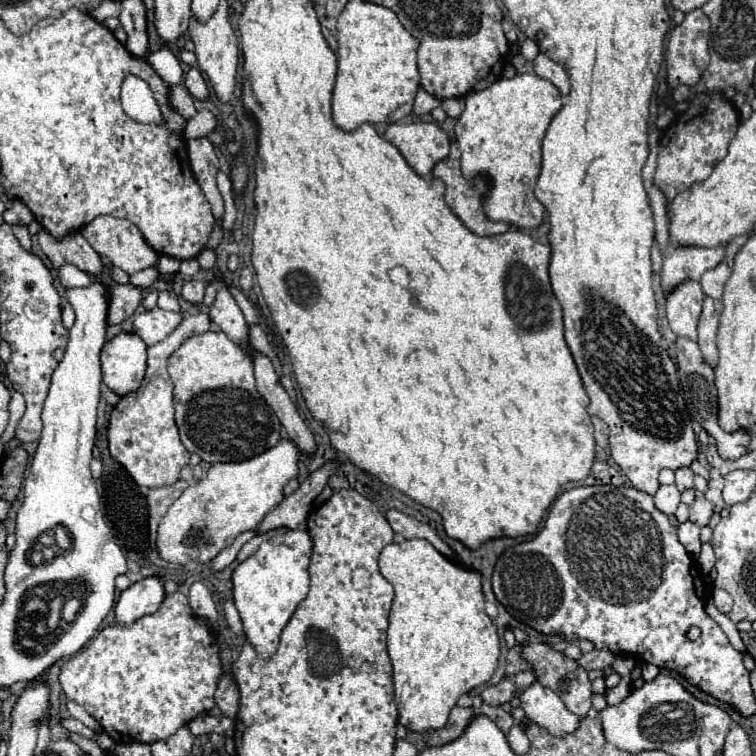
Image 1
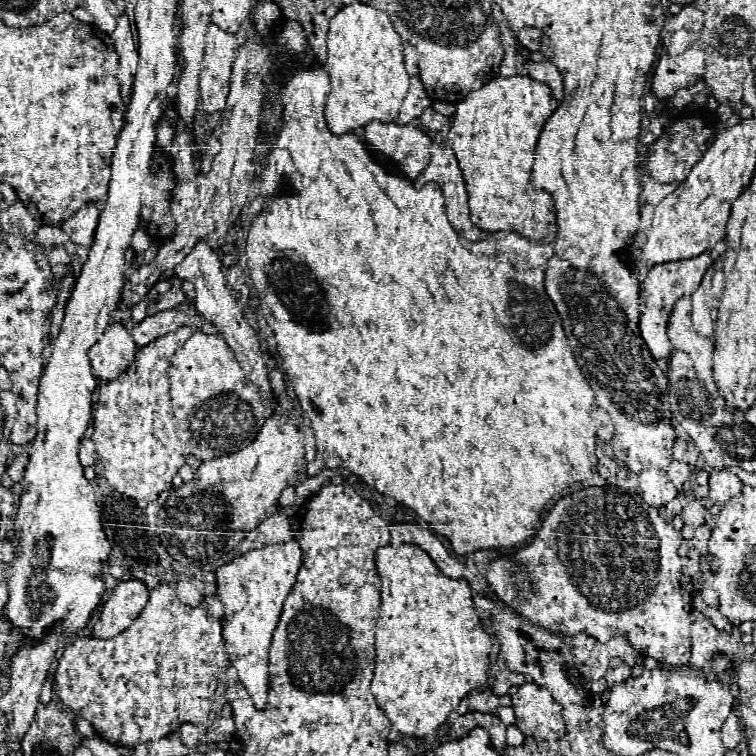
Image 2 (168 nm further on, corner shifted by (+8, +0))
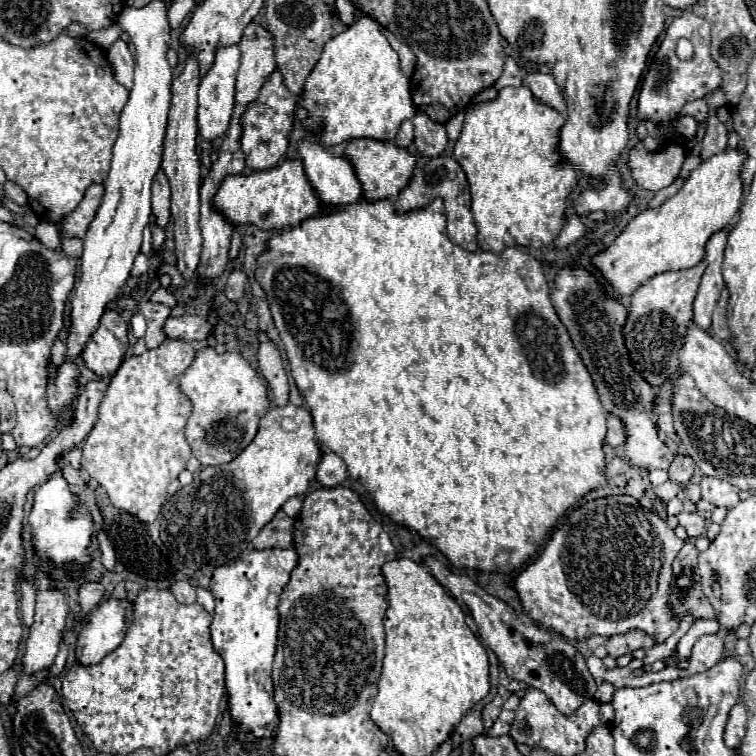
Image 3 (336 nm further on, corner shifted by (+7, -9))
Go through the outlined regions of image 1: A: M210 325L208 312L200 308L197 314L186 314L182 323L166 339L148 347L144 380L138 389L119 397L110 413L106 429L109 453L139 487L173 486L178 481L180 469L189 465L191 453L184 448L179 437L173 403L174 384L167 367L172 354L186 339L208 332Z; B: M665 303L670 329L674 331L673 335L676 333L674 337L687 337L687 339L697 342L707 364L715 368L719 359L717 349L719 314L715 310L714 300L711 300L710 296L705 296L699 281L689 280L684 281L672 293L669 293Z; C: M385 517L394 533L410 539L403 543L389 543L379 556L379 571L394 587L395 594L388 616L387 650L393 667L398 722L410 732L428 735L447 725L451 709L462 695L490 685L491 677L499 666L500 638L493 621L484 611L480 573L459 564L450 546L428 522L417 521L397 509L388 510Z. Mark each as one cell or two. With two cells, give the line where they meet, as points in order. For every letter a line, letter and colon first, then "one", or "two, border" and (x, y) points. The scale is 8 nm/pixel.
A: one
B: two, border (705, 296), (696, 326), (697, 341)
C: two, border (410, 539), (423, 538), (439, 552), (452, 561), (457, 562)

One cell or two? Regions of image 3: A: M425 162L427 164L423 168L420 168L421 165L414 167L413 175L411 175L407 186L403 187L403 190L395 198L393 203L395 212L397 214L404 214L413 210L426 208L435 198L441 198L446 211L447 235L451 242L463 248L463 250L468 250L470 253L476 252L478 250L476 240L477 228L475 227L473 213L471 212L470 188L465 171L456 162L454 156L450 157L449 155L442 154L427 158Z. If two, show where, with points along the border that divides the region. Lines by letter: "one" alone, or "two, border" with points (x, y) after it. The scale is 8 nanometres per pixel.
A: one

